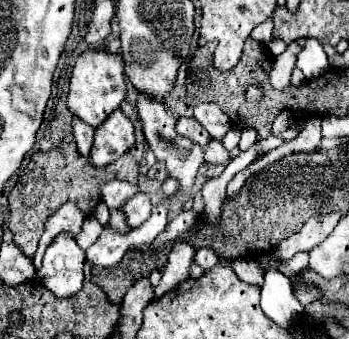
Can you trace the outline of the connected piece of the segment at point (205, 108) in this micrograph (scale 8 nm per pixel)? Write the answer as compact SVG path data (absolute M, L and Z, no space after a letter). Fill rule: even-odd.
M199 104L199 106L195 106L193 116L217 140L221 140L225 136L225 132L231 128L227 114L217 104Z

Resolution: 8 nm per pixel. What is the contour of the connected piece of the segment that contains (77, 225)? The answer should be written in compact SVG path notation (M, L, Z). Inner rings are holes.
M67 202L61 206L61 210L57 210L45 224L45 232L39 240L39 248L33 256L33 264L39 270L41 268L41 258L45 254L45 248L51 244L51 240L61 234L61 232L69 232L71 236L75 236L81 230L81 224L85 220L85 214L81 214L81 210L77 208L77 204Z

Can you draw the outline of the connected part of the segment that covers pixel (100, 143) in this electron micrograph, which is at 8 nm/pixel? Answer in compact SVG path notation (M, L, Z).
M115 110L101 126L95 128L95 140L89 160L93 166L107 166L121 154L129 152L133 144L135 132L131 120L121 110Z

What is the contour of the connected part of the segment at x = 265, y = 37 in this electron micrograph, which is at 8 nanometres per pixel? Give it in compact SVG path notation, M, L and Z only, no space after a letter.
M272 17L258 25L252 32L250 37L261 44L267 44L273 36L274 23Z

